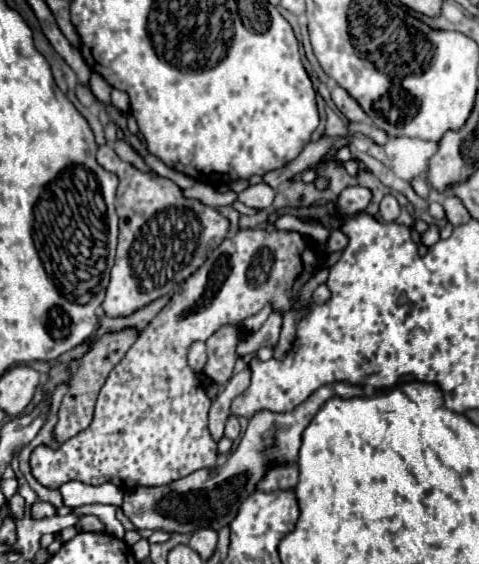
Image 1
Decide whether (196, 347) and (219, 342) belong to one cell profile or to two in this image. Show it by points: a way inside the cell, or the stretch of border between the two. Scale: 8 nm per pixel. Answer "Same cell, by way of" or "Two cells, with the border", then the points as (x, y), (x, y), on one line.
Two cells, with the border (202, 372), (204, 365), (207, 361), (206, 341)

